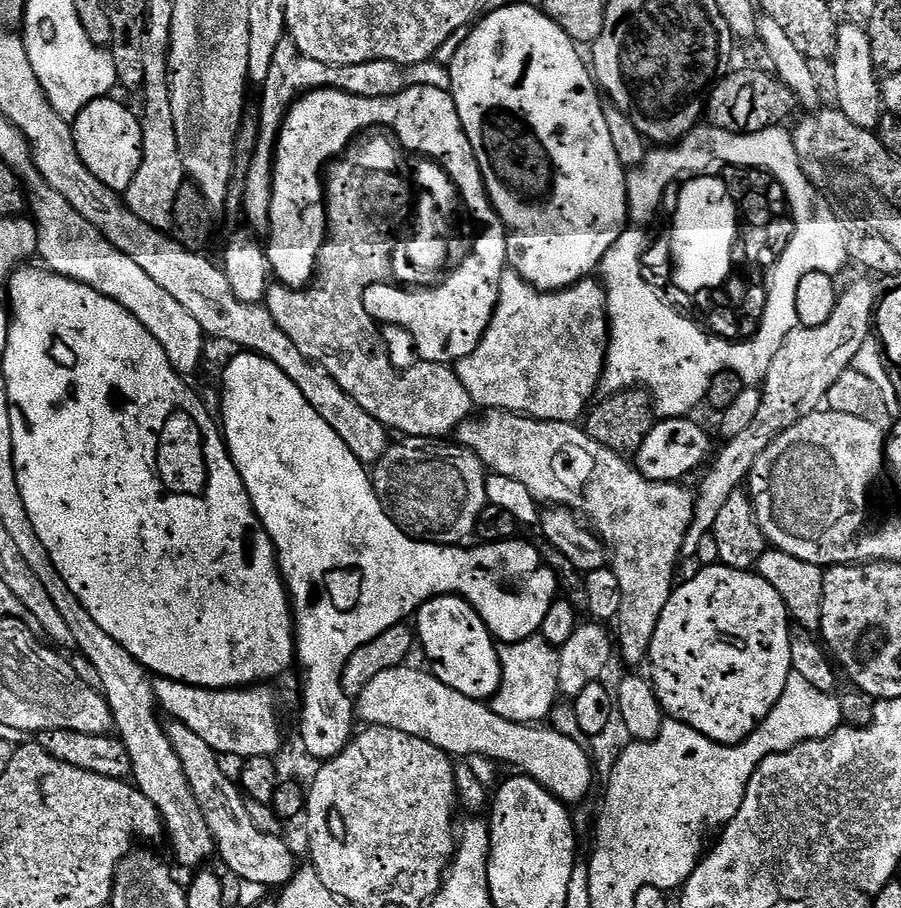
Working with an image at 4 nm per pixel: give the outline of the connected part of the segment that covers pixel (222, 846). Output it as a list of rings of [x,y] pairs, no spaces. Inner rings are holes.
[[[175,722],[167,725],[169,742],[173,744],[182,770],[189,780],[190,790],[198,800],[198,806],[204,811],[206,824],[215,840],[215,851],[224,859],[224,864],[236,875],[237,881],[258,882],[269,890],[279,889],[292,881],[292,876],[298,867],[298,861],[292,857],[288,844],[280,836],[262,833],[254,826],[250,814],[247,813],[245,797],[235,779],[228,780],[224,773],[221,757],[190,726]]]

